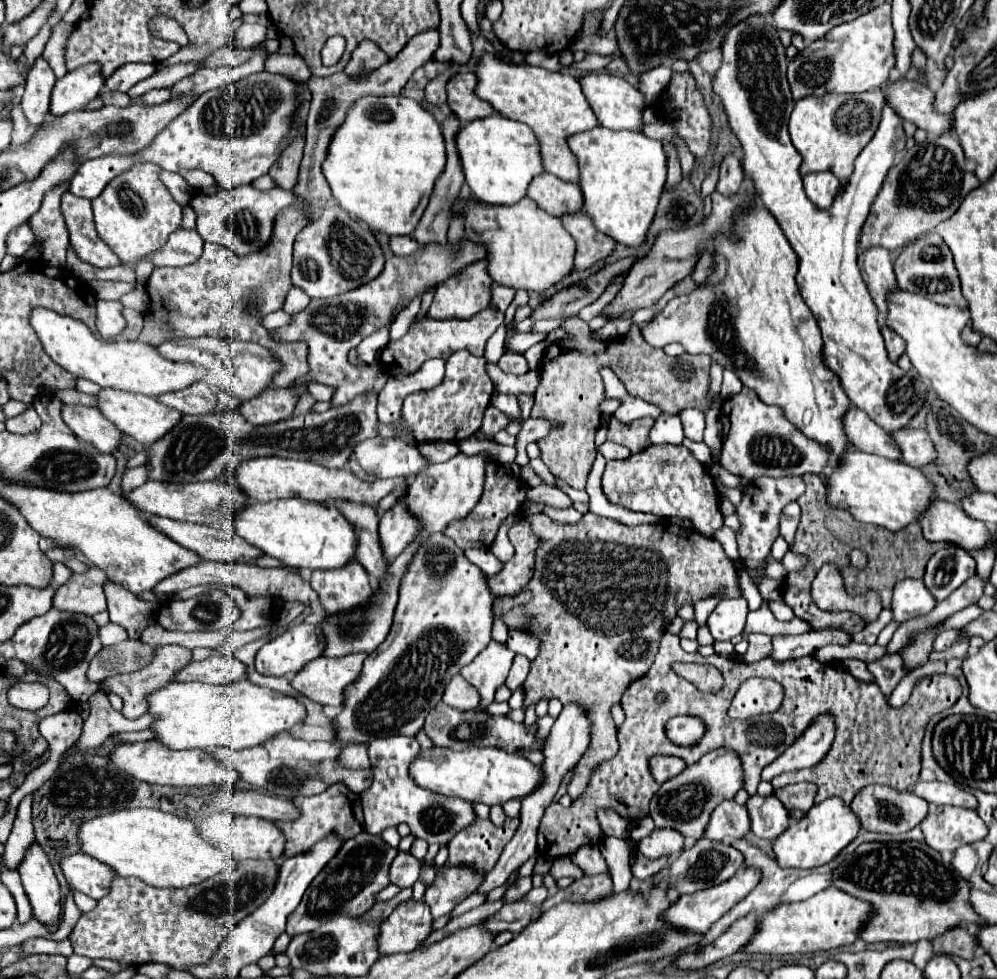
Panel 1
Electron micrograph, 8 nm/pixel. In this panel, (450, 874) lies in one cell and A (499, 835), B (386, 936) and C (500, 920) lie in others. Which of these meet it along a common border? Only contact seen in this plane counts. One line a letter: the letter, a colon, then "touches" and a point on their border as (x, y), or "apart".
A: touches (467, 867)
B: touches (429, 908)
C: apart

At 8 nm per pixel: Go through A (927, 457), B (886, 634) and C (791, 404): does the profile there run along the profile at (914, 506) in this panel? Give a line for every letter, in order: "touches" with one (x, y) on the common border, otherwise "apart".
A: touches (910, 465)
B: apart
C: touches (844, 453)

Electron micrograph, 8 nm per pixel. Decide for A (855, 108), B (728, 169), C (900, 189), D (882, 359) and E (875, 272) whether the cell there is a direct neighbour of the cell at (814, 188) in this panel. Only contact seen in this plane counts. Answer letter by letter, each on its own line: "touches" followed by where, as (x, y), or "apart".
A: touches (826, 171)
B: apart
C: apart
D: touches (814, 203)
E: apart

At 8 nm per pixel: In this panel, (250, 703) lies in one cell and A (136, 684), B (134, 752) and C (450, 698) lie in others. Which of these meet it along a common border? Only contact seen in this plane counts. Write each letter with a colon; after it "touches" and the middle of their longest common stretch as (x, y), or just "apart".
A: touches (151, 693)
B: touches (182, 749)
C: apart

